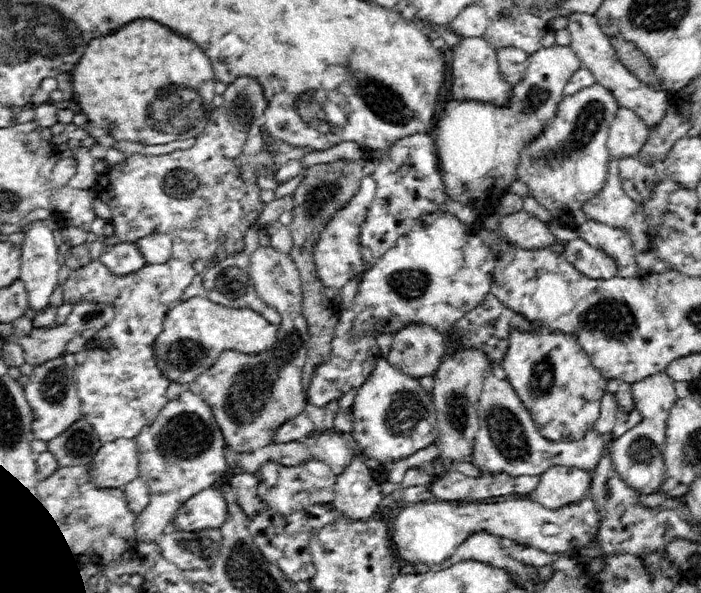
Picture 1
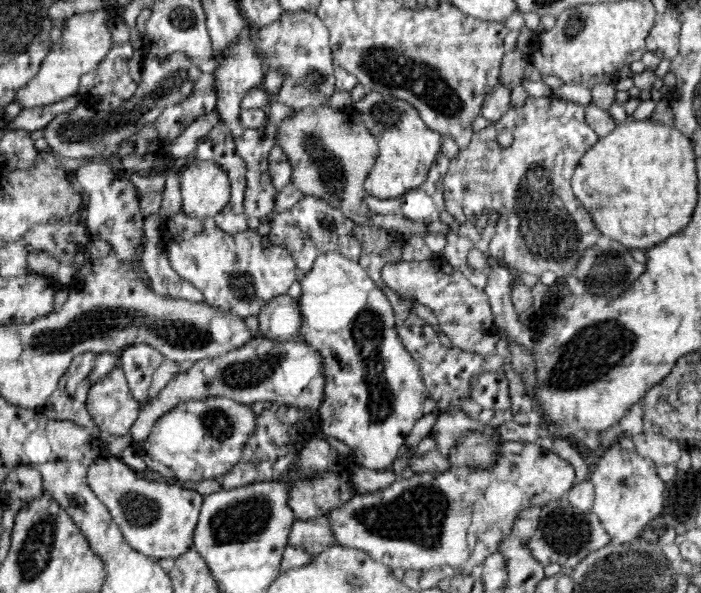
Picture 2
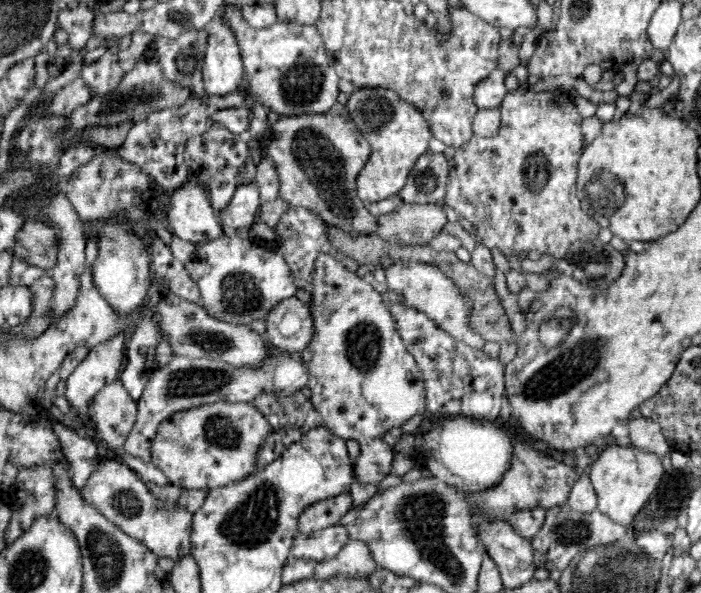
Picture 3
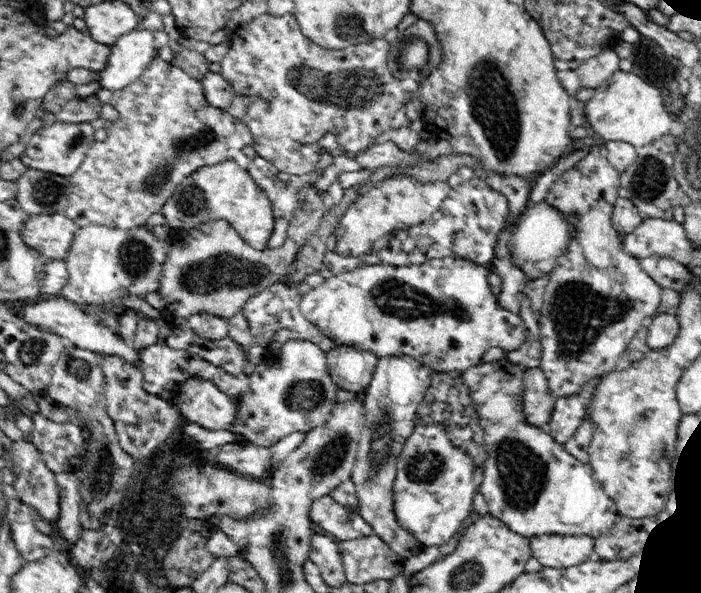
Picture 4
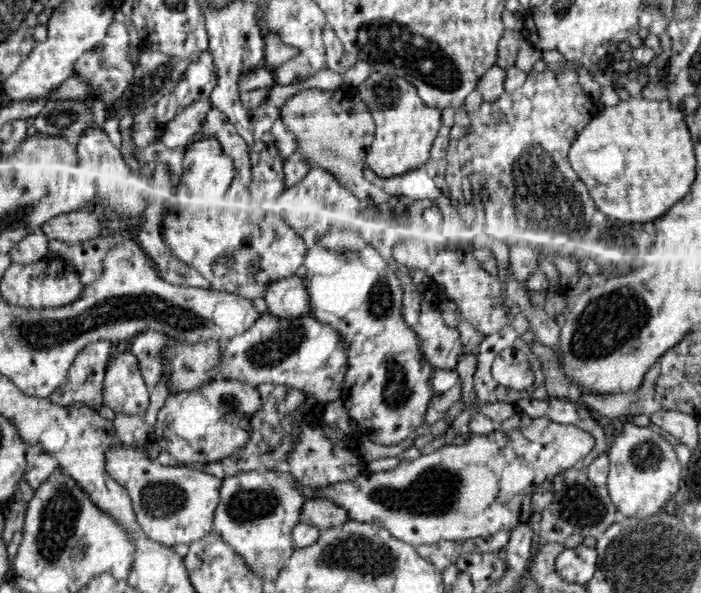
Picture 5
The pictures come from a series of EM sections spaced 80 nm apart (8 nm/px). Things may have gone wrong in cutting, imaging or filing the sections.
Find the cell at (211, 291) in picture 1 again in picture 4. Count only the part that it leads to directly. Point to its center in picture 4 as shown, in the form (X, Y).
(284, 188)

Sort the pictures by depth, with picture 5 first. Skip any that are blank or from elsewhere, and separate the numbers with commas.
5, 2, 4, 3, 1

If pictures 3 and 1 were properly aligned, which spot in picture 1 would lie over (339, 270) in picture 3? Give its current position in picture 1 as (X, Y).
(346, 330)

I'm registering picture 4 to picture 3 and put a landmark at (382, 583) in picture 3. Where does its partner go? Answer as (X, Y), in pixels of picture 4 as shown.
(629, 372)

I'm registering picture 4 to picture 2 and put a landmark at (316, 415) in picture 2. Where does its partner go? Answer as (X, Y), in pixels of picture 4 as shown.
(448, 372)

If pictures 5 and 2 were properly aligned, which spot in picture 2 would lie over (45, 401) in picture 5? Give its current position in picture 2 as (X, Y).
(32, 411)

